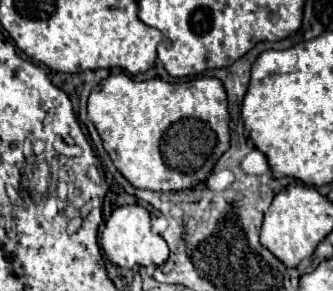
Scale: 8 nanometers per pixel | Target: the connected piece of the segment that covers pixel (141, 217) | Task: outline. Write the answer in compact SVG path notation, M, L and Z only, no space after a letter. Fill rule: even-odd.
M122 205L122 207L114 209L106 221L100 243L102 243L106 257L122 269L134 267L134 265L144 265L144 267L154 265L156 267L168 259L168 245L160 235L152 233L150 213L142 205Z

